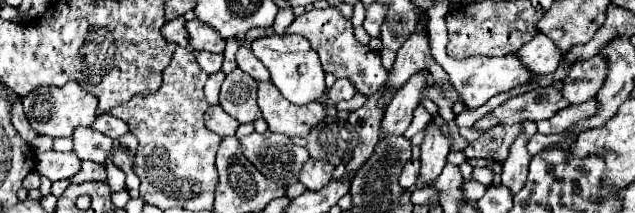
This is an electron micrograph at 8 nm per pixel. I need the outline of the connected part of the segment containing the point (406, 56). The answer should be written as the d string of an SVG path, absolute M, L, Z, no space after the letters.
M417 28L409 40L397 50L395 56L395 64L389 70L389 78L385 82L385 88L389 88L391 92L383 92L383 96L379 98L379 108L385 108L391 98L397 94L397 90L409 80L409 78L419 70L428 70L435 78L435 84L441 86L441 90L445 90L445 98L449 98L451 102L463 102L459 92L451 86L449 76L445 74L445 70L433 60L429 38L423 34L421 28Z

